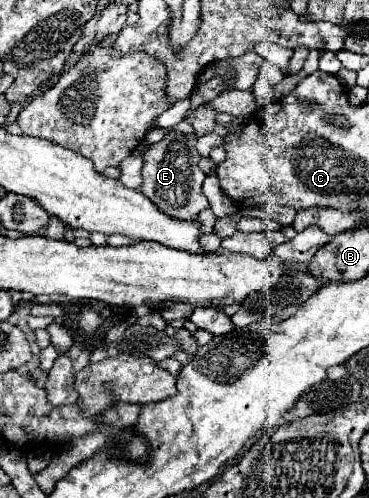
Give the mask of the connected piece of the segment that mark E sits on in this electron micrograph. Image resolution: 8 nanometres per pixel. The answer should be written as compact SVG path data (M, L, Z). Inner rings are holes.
M171 131L163 141L151 145L143 157L141 193L149 197L157 205L157 209L161 209L161 213L179 221L193 221L199 211L209 207L201 191L205 173L201 173L197 165L201 155L197 153L195 143L197 139L193 135L181 135L177 131Z

